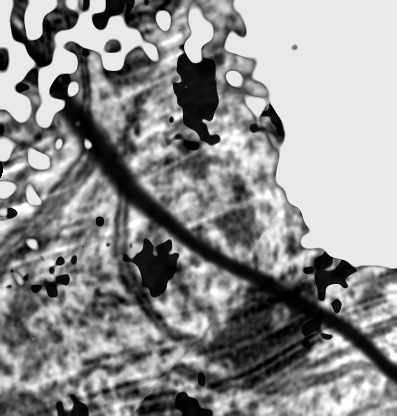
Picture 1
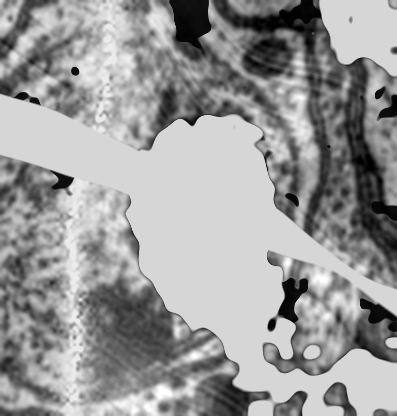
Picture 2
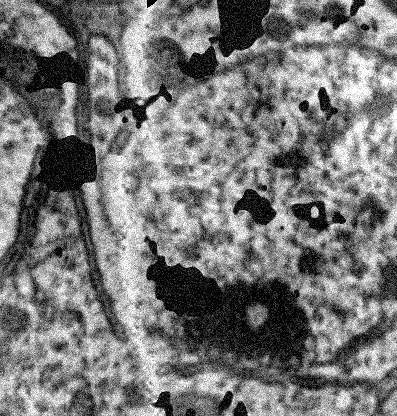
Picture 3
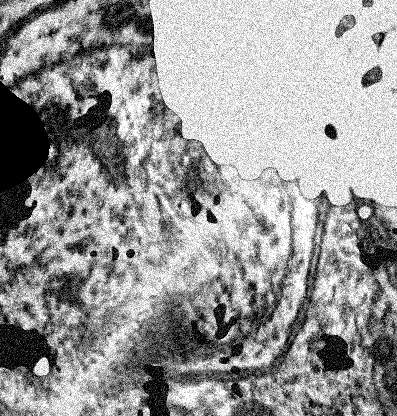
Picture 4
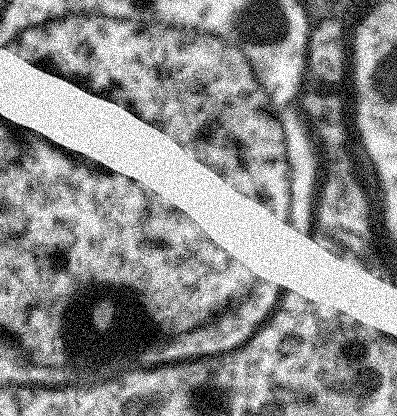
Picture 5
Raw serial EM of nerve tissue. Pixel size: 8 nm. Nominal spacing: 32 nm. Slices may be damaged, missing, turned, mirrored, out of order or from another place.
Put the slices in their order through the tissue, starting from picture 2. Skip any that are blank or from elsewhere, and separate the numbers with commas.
2, 1, 4, 5, 3

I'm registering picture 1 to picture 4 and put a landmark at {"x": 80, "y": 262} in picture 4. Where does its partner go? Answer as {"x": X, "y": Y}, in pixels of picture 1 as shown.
{"x": 291, "y": 261}

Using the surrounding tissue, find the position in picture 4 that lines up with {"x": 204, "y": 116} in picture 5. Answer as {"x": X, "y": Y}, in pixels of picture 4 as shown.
{"x": 188, "y": 160}

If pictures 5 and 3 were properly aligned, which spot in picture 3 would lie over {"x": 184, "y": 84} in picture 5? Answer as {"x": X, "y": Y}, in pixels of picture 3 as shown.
{"x": 243, "y": 119}

